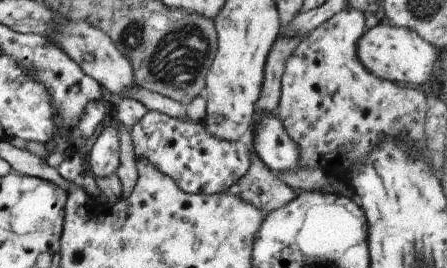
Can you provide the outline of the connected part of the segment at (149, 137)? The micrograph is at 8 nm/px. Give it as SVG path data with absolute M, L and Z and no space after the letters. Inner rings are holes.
M148 110L130 128L129 136L135 156L153 164L159 172L172 176L183 192L206 195L227 192L251 166L252 146L246 138L231 142L215 138L205 130L203 123L189 118L179 120L164 112Z

